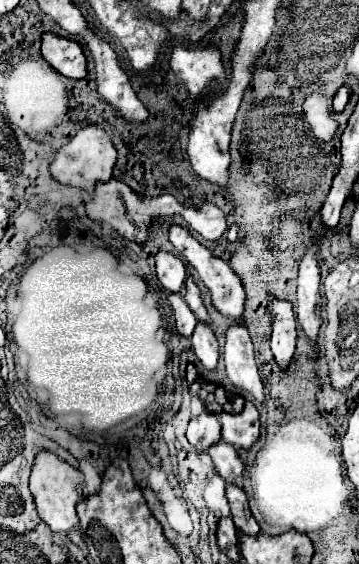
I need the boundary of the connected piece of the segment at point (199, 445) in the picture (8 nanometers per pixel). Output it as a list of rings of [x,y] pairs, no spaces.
[[[204,411],[200,417],[192,419],[188,425],[188,441],[194,445],[196,451],[206,451],[212,445],[220,443],[220,423],[218,417]]]

